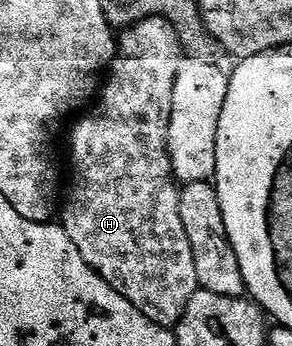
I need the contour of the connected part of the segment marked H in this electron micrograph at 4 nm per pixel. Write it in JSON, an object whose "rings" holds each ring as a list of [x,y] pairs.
{"rings":[[[149,17],[146,21],[135,23],[130,29],[126,29],[120,34],[119,40],[117,41],[117,51],[111,61],[111,68],[104,78],[103,88],[100,90],[95,104],[88,112],[81,115],[86,115],[86,117],[78,116],[76,118],[76,121],[78,120],[77,126],[74,127],[73,138],[69,141],[69,149],[73,152],[73,182],[69,185],[69,198],[67,198],[66,201],[64,198],[63,208],[59,213],[60,224],[63,226],[66,235],[71,239],[71,243],[75,243],[79,255],[83,255],[86,263],[88,263],[115,292],[123,294],[144,317],[151,319],[151,323],[161,325],[164,329],[168,330],[172,330],[180,323],[181,317],[187,311],[187,305],[191,303],[191,299],[197,294],[199,288],[197,283],[197,268],[195,267],[195,255],[191,249],[191,239],[187,239],[187,231],[183,227],[183,215],[179,215],[181,189],[174,178],[173,160],[169,157],[169,120],[171,119],[171,111],[173,110],[175,81],[177,79],[177,73],[181,69],[182,60],[183,50],[181,40],[177,37],[177,33],[173,29],[173,24],[171,24],[170,21],[166,21],[164,17]]]}

